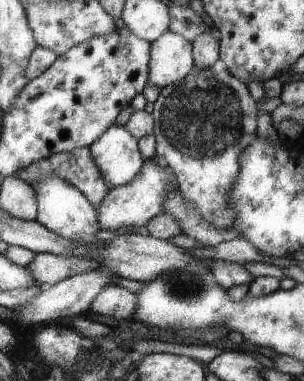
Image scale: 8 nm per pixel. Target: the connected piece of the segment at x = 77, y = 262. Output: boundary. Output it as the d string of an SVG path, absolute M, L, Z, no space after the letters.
M35 253L35 258L25 266L39 285L55 286L62 280L99 267L97 258L77 258L77 256L61 256L61 254Z

